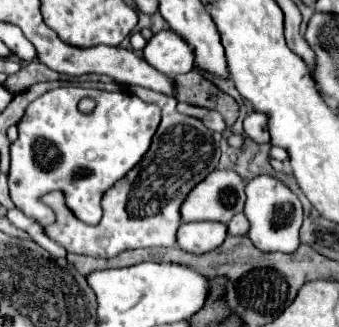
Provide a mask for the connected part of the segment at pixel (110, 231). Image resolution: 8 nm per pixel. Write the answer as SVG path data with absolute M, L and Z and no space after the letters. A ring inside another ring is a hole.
M132 87L142 101L152 101L162 109L160 127L152 139L150 149L142 161L116 181L104 193L104 217L98 225L84 225L64 205L62 193L50 193L44 203L56 211L56 221L46 227L46 233L66 247L68 253L92 255L92 257L116 257L128 249L140 247L174 247L176 231L180 227L180 207L190 189L198 185L208 173L218 167L218 147L206 125L200 119L180 115L176 111L176 99L150 89Z

